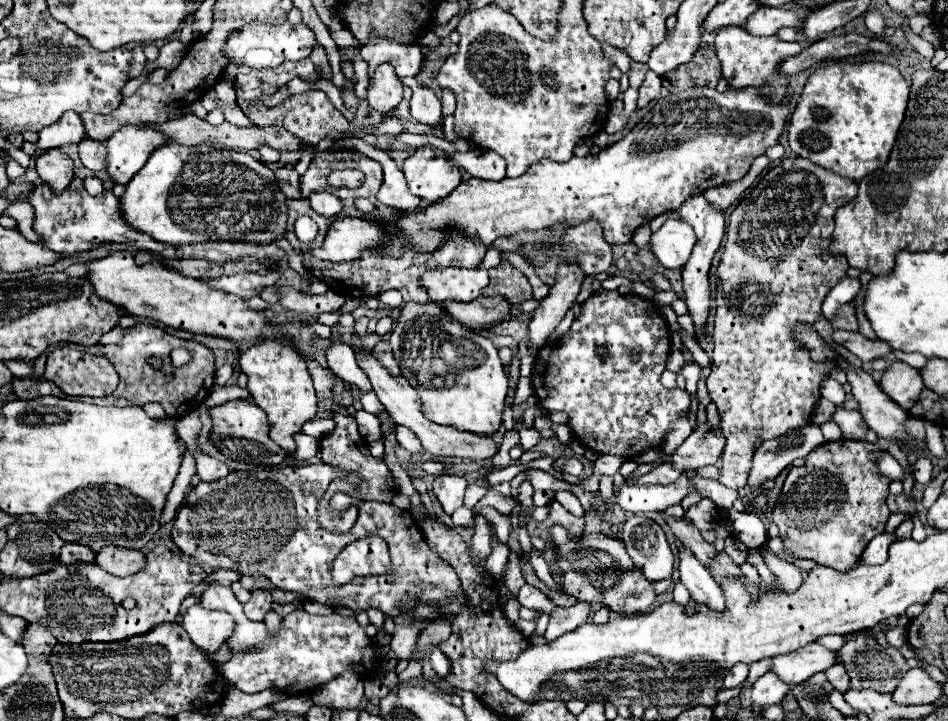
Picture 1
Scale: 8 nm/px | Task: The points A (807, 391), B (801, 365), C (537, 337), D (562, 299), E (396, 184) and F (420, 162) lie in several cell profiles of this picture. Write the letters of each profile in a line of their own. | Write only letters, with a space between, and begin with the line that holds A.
A B
C D
E
F

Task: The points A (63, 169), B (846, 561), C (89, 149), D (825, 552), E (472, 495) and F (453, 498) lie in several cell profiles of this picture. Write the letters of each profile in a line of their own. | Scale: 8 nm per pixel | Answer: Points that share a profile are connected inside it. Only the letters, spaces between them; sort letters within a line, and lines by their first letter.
A
B D
C
E
F

